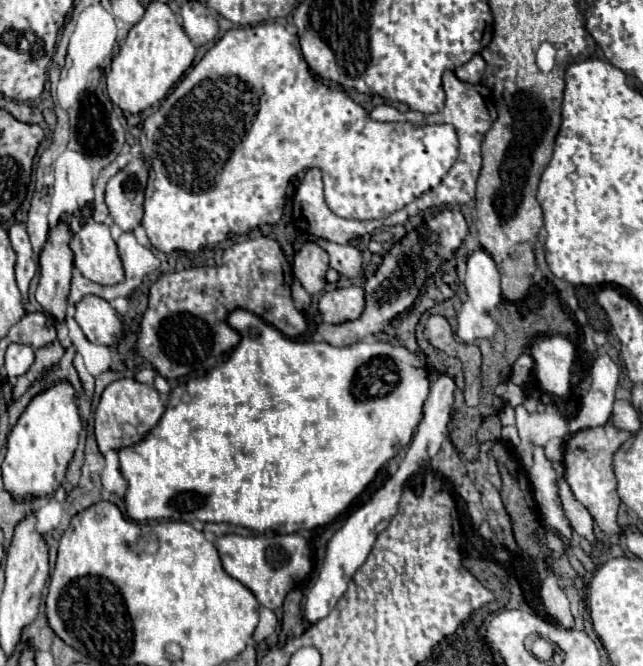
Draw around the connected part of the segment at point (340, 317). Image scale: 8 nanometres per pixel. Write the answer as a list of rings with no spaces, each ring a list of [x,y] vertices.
[[[355,284],[347,288],[335,288],[319,298],[319,312],[323,322],[327,324],[341,324],[347,320],[355,320],[361,316],[363,308],[365,308],[363,288]]]

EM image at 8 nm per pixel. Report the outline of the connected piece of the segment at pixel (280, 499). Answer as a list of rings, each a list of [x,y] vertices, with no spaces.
[[[233,310],[227,318],[227,322],[241,334],[241,342],[231,352],[229,360],[223,366],[215,366],[209,370],[203,378],[191,378],[185,386],[175,388],[171,394],[171,402],[161,416],[159,424],[137,444],[121,448],[119,450],[119,462],[121,472],[129,482],[125,504],[127,514],[137,520],[183,520],[183,522],[227,522],[245,526],[255,532],[277,532],[277,534],[293,534],[303,528],[317,528],[333,522],[349,504],[353,498],[357,498],[365,486],[375,478],[379,468],[383,468],[399,450],[403,450],[409,440],[413,438],[421,418],[423,418],[423,404],[429,394],[429,376],[425,360],[407,350],[405,346],[391,344],[377,340],[373,344],[357,342],[351,346],[331,346],[327,342],[297,342],[287,336],[283,336],[277,328],[255,316],[247,310]]]

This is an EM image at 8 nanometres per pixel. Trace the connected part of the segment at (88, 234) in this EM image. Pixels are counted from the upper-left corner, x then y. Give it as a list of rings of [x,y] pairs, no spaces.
[[[91,217],[71,238],[75,254],[75,268],[95,284],[115,286],[125,280],[123,266],[117,254],[117,244],[105,224],[97,224]]]

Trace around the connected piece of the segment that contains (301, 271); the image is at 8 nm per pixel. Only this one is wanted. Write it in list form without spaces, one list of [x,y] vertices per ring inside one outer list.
[[[303,242],[295,252],[293,274],[309,294],[323,292],[327,284],[325,280],[327,268],[329,268],[329,256],[315,242]]]

